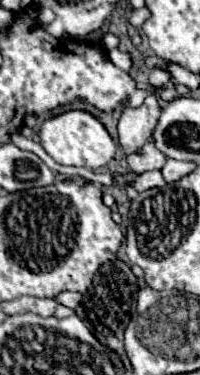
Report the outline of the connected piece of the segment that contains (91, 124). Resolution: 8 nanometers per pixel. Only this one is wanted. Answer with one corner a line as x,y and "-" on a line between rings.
64,111
60,115
52,115
40,125
38,137
40,137
40,145
44,147
44,151
60,165
98,169
98,167
104,167
116,153
116,143
112,141
110,133
88,111

